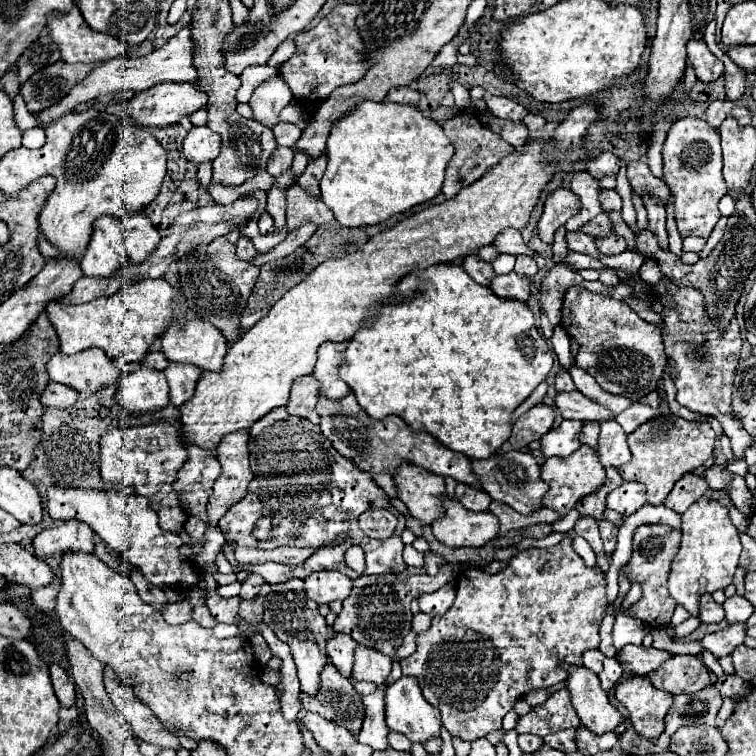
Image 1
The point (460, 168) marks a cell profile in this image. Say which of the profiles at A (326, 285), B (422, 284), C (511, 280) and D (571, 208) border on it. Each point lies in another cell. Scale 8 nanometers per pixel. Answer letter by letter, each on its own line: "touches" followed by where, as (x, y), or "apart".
A: touches (482, 176)
B: apart
C: apart
D: apart

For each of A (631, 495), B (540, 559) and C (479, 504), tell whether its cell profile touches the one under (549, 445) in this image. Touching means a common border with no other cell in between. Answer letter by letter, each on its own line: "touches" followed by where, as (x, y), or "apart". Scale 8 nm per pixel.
A: apart
B: apart
C: apart

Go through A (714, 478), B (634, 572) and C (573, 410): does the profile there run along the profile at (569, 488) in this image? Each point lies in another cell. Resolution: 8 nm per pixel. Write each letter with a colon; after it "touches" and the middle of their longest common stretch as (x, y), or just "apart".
A: apart
B: apart
C: apart

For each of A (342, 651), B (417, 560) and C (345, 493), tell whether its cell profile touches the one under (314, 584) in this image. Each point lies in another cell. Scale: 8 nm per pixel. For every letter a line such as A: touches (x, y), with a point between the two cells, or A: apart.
A: apart
B: apart
C: touches (329, 569)

